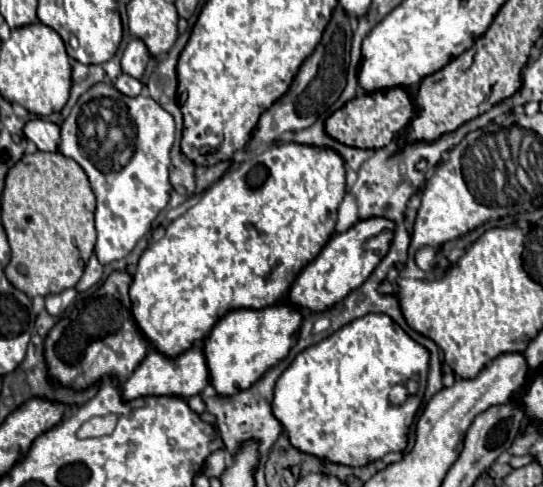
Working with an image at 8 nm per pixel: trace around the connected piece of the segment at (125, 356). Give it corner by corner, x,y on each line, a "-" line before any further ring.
113,272
99,290
77,300
75,306
71,306
65,314
59,316
57,324
49,330
43,342
43,358
47,364
47,376
53,386
67,386
73,390
83,390
107,376
113,380
119,380
123,376
129,376
147,356
149,342
141,334
141,330
137,328
131,316
131,302
127,294
129,284
131,284
131,278
125,272

